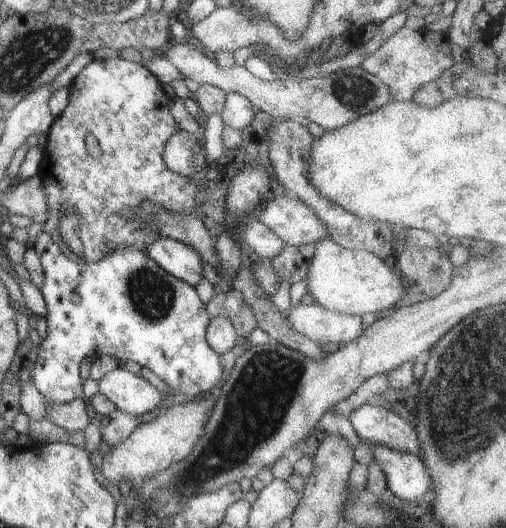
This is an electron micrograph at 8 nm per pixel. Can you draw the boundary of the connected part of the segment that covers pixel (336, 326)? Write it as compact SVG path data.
M316 302L290 307L284 314L298 333L321 346L333 343L341 348L364 331L361 316L330 311Z

